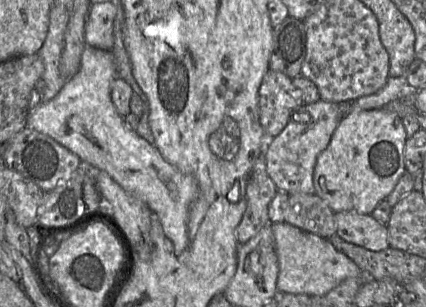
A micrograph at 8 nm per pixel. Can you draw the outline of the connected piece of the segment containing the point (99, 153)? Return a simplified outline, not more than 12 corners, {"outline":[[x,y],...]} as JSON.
{"outline":[[111,50],[79,71],[26,127],[107,172],[158,217],[178,256],[198,196],[111,100]]}

